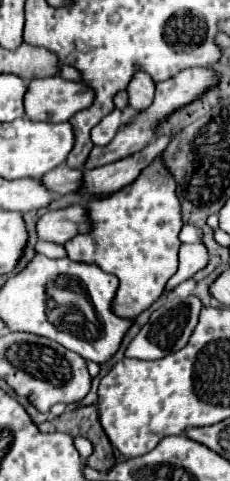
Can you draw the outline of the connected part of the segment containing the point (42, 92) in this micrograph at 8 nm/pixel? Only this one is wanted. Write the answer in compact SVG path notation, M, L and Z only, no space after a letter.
M59 75L45 77L45 79L31 79L25 93L25 115L31 121L45 121L45 123L63 123L69 121L77 111L87 109L93 103L93 91L85 83L67 81Z

